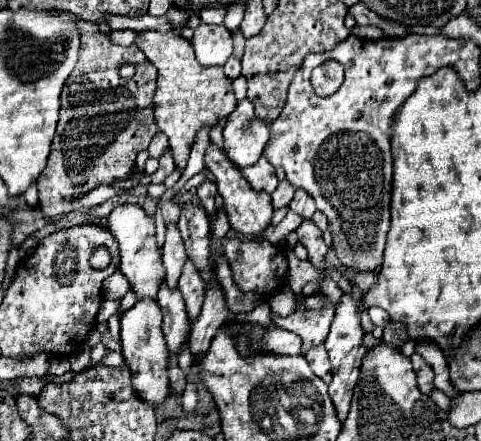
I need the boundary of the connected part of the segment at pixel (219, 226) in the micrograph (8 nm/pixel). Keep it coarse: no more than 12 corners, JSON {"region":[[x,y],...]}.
{"region":[[218,210],[212,226],[214,240],[226,236],[230,230],[226,210]]}

